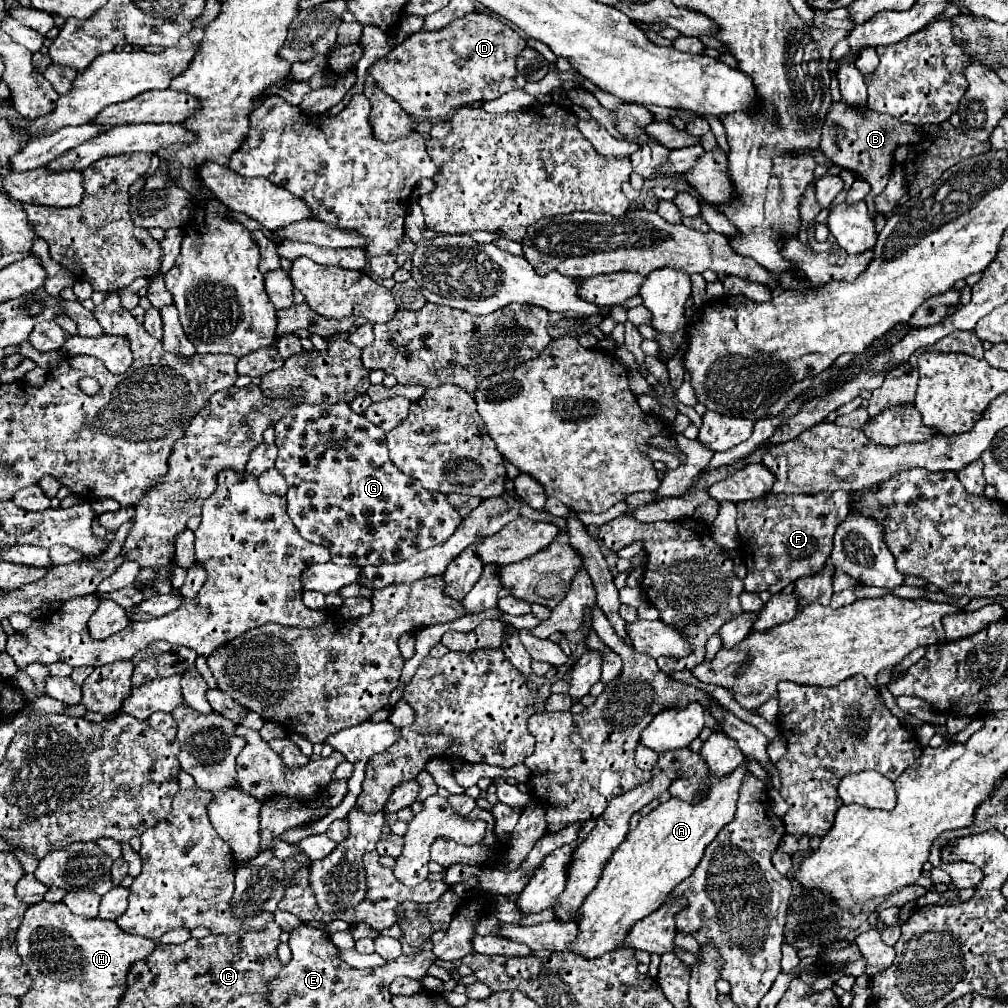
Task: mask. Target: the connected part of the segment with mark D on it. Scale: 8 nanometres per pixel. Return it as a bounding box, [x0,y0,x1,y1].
[367,13,525,121]

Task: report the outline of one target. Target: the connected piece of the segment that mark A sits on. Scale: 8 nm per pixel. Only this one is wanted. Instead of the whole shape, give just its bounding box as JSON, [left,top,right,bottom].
[571,763,749,957]

